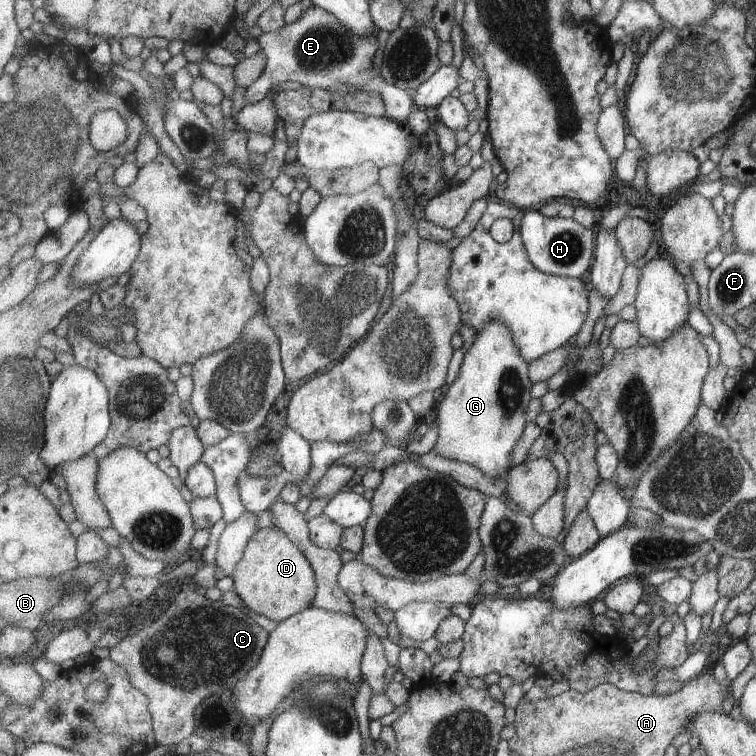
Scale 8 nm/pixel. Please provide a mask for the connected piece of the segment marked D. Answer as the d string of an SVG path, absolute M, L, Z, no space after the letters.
M274 525L259 529L251 538L231 578L235 592L250 610L278 623L311 607L318 593L312 563L288 534Z

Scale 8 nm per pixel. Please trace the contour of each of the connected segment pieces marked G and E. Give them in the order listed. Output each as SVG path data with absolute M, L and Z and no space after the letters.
M491 322L477 333L474 344L467 350L457 380L451 384L443 399L437 404L436 420L439 422L439 442L435 450L441 456L477 466L487 476L506 477L512 468L513 450L523 438L527 426L526 414L532 399L530 363L521 356L517 342L505 322Z
M312 5L309 10L303 12L297 22L286 24L281 30L275 32L263 32L255 39L267 54L268 61L265 72L246 88L244 95L246 102L261 102L268 97L273 86L292 81L312 89L348 84L355 91L381 94L385 102L387 117L403 125L416 106L407 90L388 83L383 78L381 70L375 68L373 56L379 50L377 36L359 38L357 34L345 28L345 24L341 24L341 20L335 14L327 12L324 8Z

